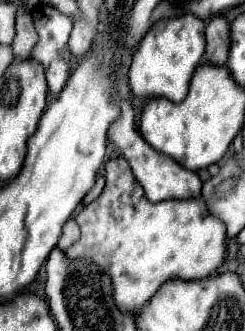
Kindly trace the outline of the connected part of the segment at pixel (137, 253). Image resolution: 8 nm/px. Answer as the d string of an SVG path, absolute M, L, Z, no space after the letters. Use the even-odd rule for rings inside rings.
M113 158L105 170L105 188L95 202L75 216L81 238L65 254L71 260L87 258L97 262L111 276L119 310L139 312L163 282L171 278L207 278L223 264L227 234L223 224L207 212L207 200L203 196L151 204L133 180L125 160Z

